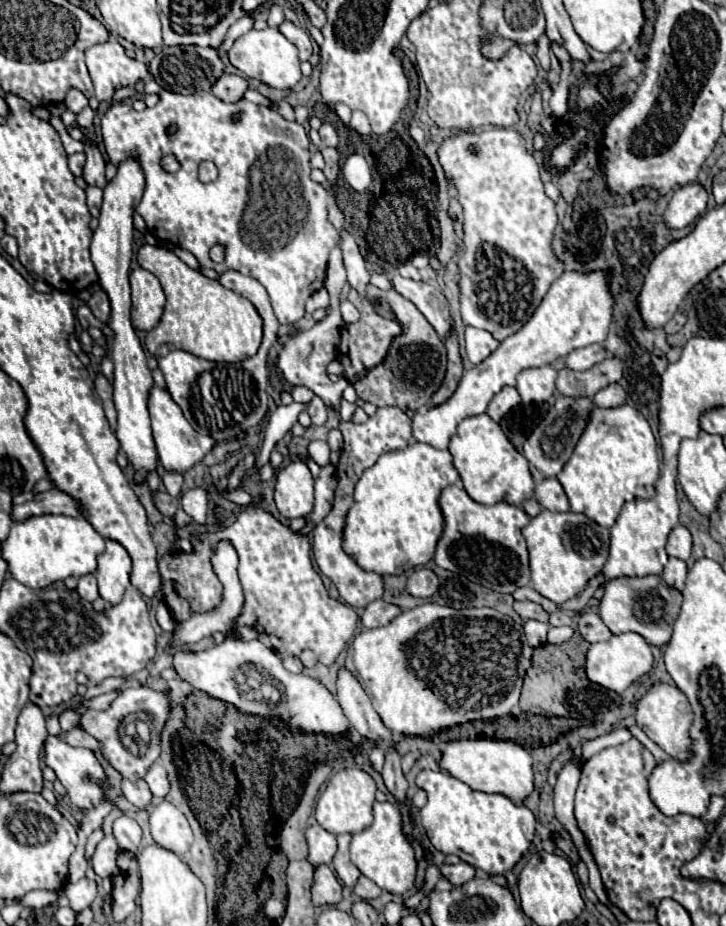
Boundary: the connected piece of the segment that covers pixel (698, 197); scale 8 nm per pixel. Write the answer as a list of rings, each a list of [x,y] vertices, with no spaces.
[[[689,183],[679,187],[663,213],[667,225],[675,229],[683,229],[691,225],[705,211],[707,195],[709,193],[701,183]]]

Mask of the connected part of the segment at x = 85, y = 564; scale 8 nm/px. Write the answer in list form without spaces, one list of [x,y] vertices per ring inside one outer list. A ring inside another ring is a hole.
[[[33,515],[25,521],[13,521],[7,539],[1,543],[1,557],[7,561],[9,573],[27,587],[47,587],[47,583],[63,581],[67,577],[81,577],[87,573],[95,573],[97,555],[103,551],[105,539],[93,531],[91,523],[83,517],[67,517],[67,515]]]

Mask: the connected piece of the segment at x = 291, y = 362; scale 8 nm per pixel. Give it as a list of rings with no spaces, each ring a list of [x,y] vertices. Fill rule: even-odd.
[[[315,329],[307,331],[307,337],[305,333],[297,333],[293,337],[289,337],[285,349],[281,349],[281,361],[277,361],[279,369],[283,371],[285,379],[291,383],[291,385],[305,385],[309,387],[315,395],[319,395],[323,399],[323,403],[335,411],[339,411],[339,403],[341,403],[341,397],[343,397],[343,389],[349,385],[347,381],[337,381],[333,383],[329,377],[327,377],[327,365],[329,361],[335,357],[335,339],[337,335],[317,335]],[[283,353],[287,353],[287,357],[283,359]]]

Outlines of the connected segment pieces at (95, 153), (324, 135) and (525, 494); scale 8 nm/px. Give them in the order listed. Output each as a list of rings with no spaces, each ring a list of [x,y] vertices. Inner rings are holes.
[[[87,137],[83,139],[85,143],[85,153],[87,153],[87,163],[83,167],[83,179],[87,181],[87,185],[95,185],[95,187],[105,187],[107,179],[105,179],[105,159],[101,155],[101,151],[97,147],[91,147]]]
[[[327,125],[327,129],[321,127],[321,129],[319,129],[319,135],[321,135],[321,143],[323,143],[325,147],[337,147],[339,137],[337,137],[335,129],[329,129],[329,125]]]
[[[487,413],[467,417],[463,423],[459,423],[457,433],[451,437],[449,451],[467,495],[471,495],[471,499],[475,499],[477,503],[495,505],[499,501],[505,501],[519,507],[521,501],[533,499],[535,483],[529,473],[527,459],[511,445],[501,425],[495,423]]]

